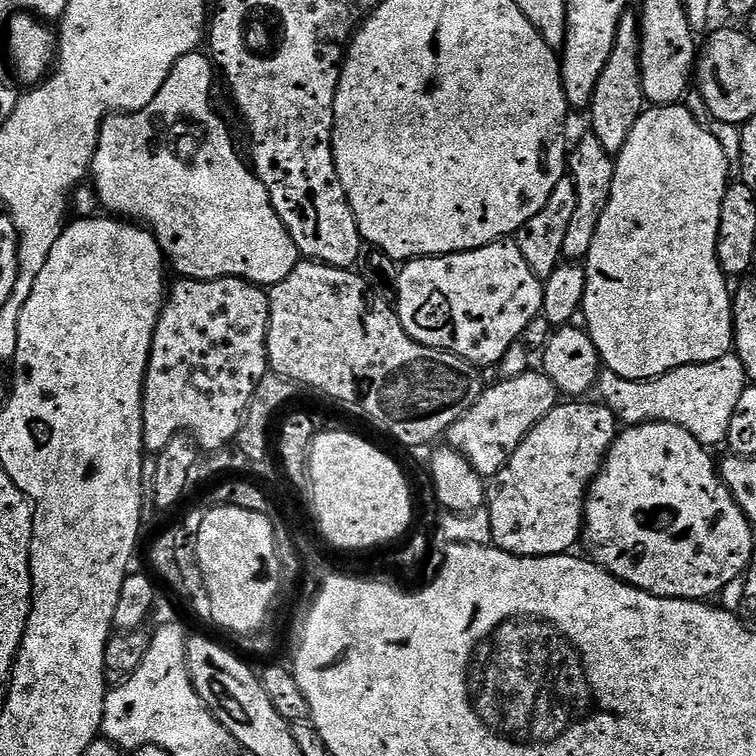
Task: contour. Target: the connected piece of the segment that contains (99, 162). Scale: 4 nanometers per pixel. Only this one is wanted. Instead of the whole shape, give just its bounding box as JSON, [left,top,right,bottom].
[90,50,302,286]

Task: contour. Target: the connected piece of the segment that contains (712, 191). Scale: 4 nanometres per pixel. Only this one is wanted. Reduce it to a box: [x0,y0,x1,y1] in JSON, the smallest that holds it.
[582,104,734,380]

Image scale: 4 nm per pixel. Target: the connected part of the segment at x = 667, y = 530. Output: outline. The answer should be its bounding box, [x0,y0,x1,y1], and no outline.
[582,420,754,601]

